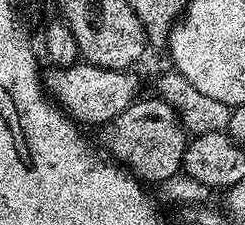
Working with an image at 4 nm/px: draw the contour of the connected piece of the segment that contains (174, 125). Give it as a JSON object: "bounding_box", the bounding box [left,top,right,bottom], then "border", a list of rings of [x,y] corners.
{"bounding_box":[105,98,188,186],"border":[[[161,98],[142,99],[135,99],[134,103],[128,106],[128,110],[124,110],[124,114],[105,125],[105,151],[135,178],[147,185],[158,186],[163,180],[179,175],[186,153],[188,133],[168,101]]]}

